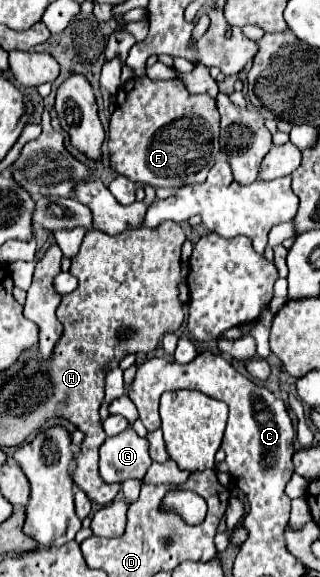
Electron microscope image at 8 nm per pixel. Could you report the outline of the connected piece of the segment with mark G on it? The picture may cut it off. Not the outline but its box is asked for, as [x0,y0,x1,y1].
[99,428,151,484]

